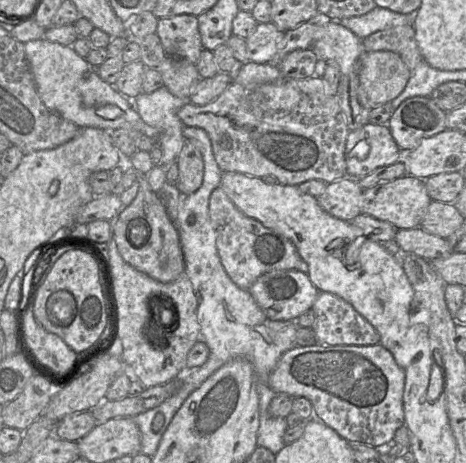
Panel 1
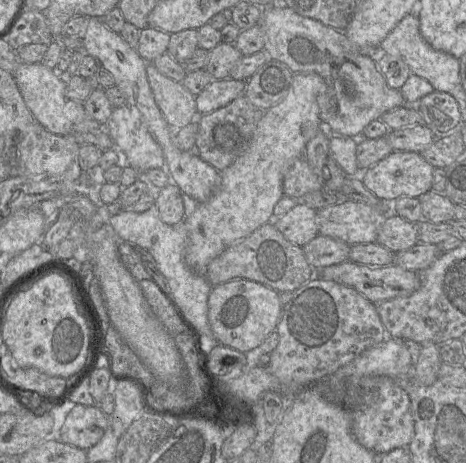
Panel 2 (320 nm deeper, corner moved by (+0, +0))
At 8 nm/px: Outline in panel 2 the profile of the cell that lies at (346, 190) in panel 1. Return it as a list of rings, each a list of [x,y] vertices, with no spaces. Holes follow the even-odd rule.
[[[298,203],[290,211],[272,220],[275,227],[291,243],[303,247],[319,235],[317,211]]]

